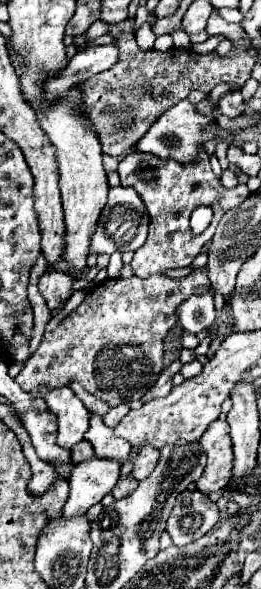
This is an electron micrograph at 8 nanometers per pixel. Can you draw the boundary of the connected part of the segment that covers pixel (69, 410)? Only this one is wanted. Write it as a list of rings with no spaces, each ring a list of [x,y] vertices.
[[[42,386],[42,398],[46,400],[48,408],[58,414],[58,446],[76,446],[88,430],[90,412],[86,410],[86,406],[76,398],[76,394],[68,386],[52,390]]]

